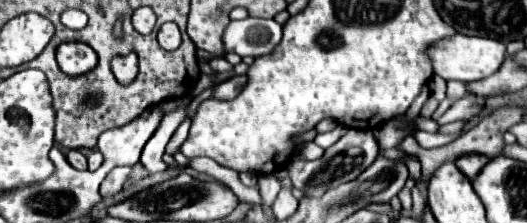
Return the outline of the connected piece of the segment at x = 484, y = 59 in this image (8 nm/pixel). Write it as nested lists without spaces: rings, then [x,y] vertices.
[[[454,34],[450,38],[438,40],[438,44],[436,42],[430,44],[426,48],[426,54],[432,62],[436,76],[440,76],[444,80],[458,80],[458,82],[468,84],[468,82],[482,80],[482,78],[494,74],[506,58],[506,46],[492,38],[472,38],[472,36]]]

